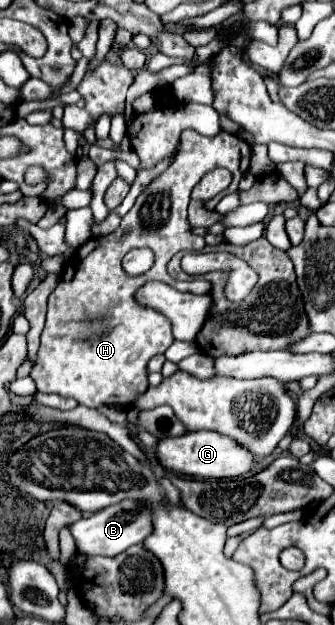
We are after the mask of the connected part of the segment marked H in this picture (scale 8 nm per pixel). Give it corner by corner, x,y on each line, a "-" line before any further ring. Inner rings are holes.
185,130
181,134
181,148
173,164
149,184
145,194
137,198
129,214
121,218
121,226
99,240
91,238
73,254
61,272
55,292
49,296
39,360
31,370
31,378
37,382
39,392
71,396
87,408
129,408
129,404
147,390
147,362
157,354
165,354
175,338
167,316
137,304
135,292
151,280
171,284
181,292
207,294
211,290
211,284
205,280
177,282
169,278
167,262
181,250
201,250
205,246
205,238
191,232
187,219
193,186
213,168
231,168
233,182
223,193
205,203
206,208
214,210
221,198
238,190
239,180
249,170
249,160
251,146
233,134
219,134
213,138
201,136
195,130
-
131,246
147,246
155,252
155,264
147,274
127,276
121,268
121,260
-
81,250
92,251
87,257
79,258
-
55,376
71,378
71,382
65,380
61,384

